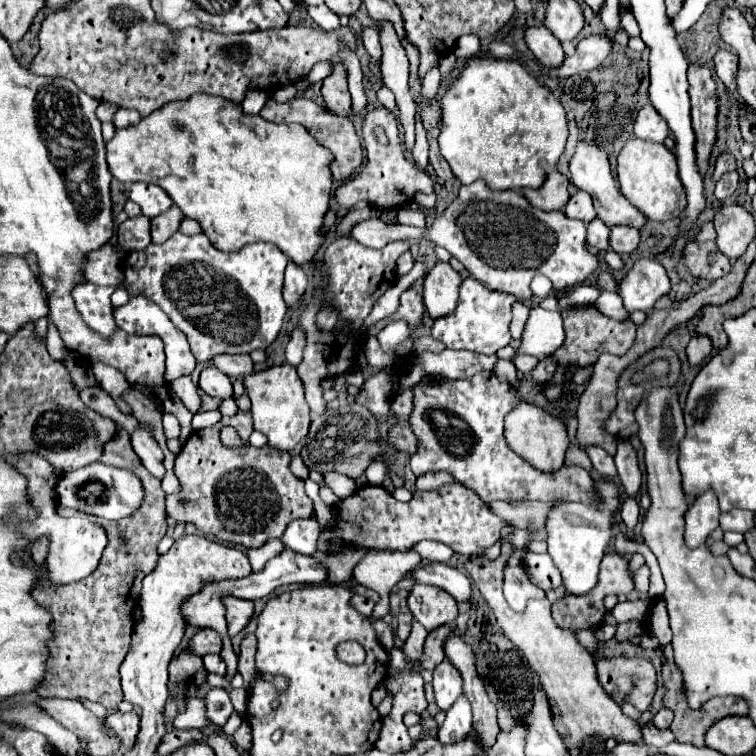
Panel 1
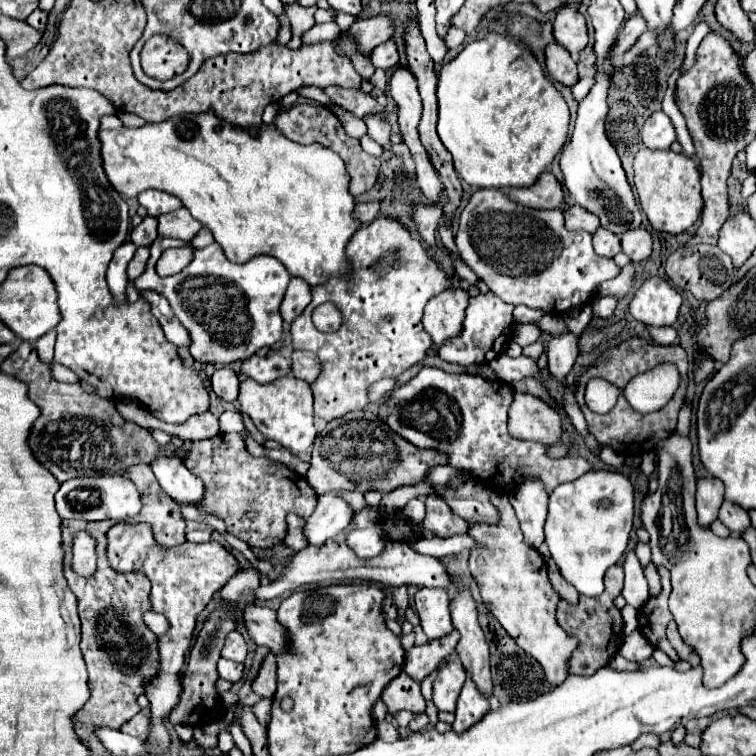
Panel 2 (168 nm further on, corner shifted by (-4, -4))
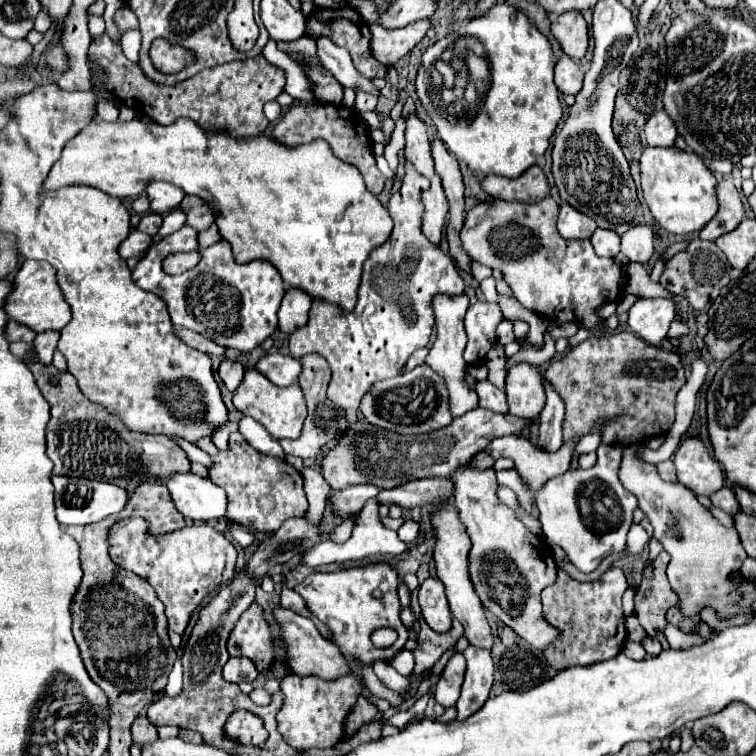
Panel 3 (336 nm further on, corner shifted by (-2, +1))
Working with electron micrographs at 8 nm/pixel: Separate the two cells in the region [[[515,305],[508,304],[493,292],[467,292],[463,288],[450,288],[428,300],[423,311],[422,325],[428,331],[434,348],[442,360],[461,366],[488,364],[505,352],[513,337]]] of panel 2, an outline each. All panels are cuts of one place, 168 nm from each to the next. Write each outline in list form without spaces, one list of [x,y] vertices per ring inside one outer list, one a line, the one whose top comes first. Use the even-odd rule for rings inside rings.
[[[453,287],[428,300],[422,325],[429,332],[434,348],[440,349],[449,339],[460,336],[471,295],[472,292]]]
[[[493,292],[472,293],[468,306],[465,310],[465,320],[460,336],[449,339],[446,344],[436,349],[438,356],[449,363],[461,366],[472,366],[473,364],[488,364],[491,360],[505,352],[507,344],[513,337],[513,317],[515,305],[508,304],[498,298]]]

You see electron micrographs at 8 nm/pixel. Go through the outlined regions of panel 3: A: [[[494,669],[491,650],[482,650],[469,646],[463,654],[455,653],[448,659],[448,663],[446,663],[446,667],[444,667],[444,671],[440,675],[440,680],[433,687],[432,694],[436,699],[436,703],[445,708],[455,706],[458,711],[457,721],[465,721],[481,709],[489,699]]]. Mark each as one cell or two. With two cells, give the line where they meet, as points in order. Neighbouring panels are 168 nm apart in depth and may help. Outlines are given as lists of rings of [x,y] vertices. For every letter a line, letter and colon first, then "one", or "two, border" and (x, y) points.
A: two, border (463, 653), (465, 671), (455, 706)

